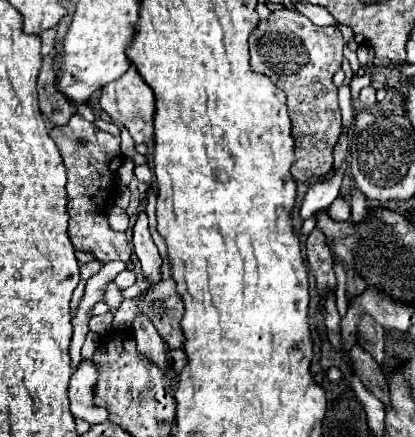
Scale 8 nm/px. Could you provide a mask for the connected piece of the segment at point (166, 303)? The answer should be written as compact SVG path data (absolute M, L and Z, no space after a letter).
M173 279L161 281L157 287L145 291L139 299L125 299L115 313L113 327L127 329L139 313L145 313L153 321L169 349L183 349L185 337L179 325L183 317L183 301L175 291Z

